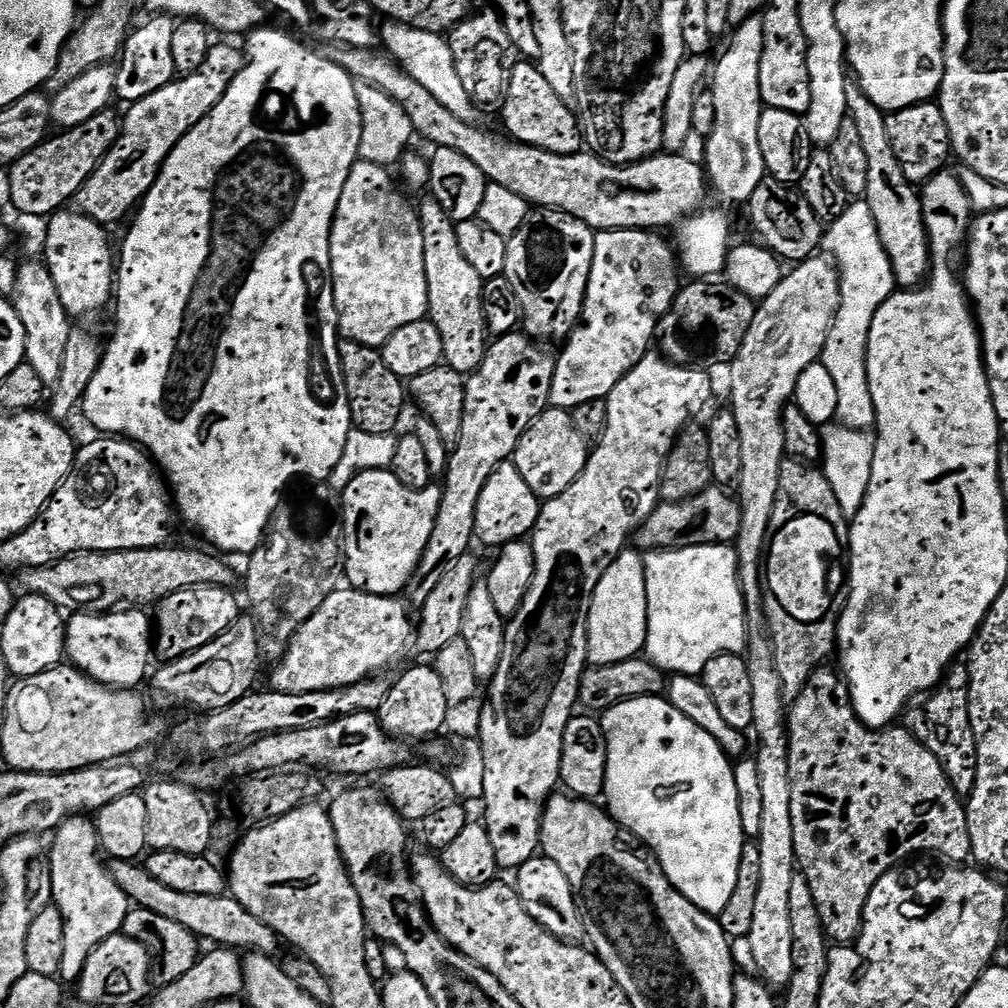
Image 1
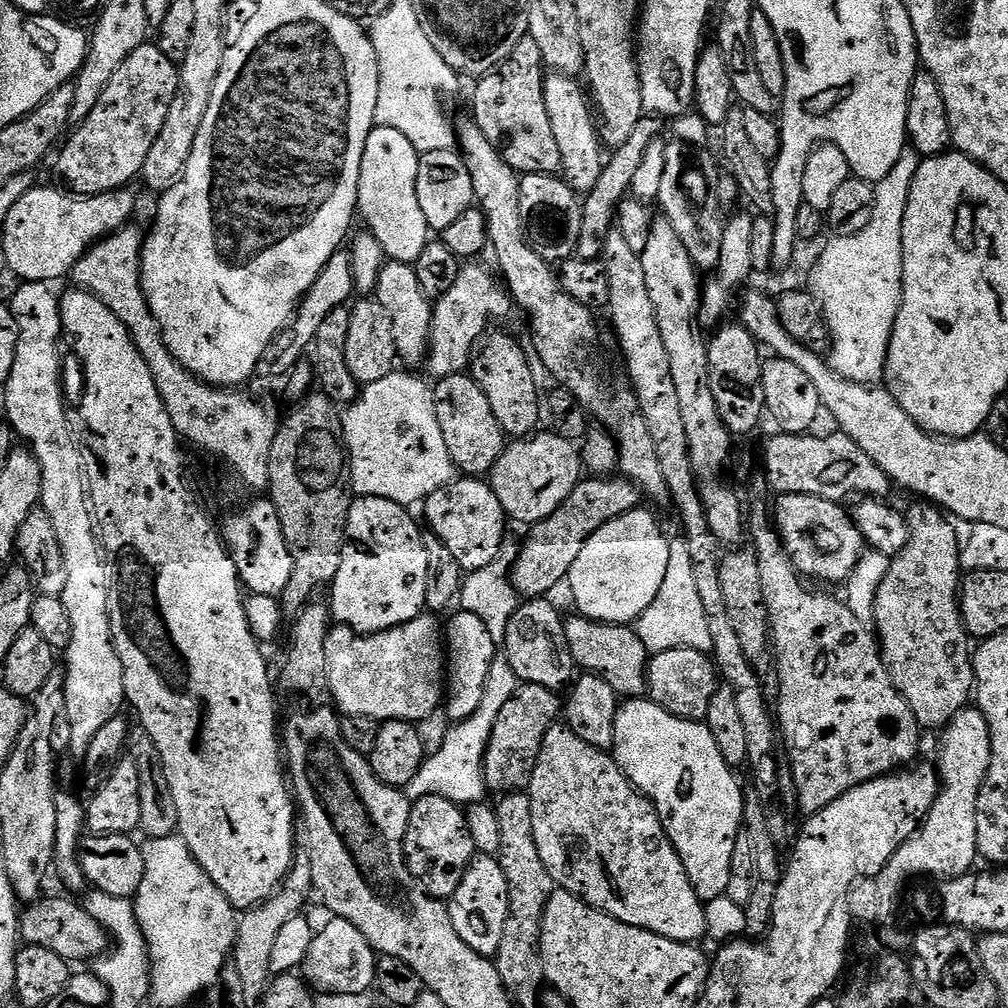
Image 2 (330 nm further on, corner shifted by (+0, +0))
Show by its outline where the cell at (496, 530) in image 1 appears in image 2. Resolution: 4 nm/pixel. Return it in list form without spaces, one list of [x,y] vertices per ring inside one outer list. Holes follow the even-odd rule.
[[[457,478],[451,484],[434,490],[423,501],[427,527],[454,554],[458,566],[465,573],[477,572],[493,563],[501,555],[500,542],[504,538],[506,517],[498,494],[494,494],[491,483],[484,478]]]

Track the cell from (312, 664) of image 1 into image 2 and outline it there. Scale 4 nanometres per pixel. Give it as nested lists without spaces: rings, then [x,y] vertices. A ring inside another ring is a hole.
[[[432,614],[415,616],[410,622],[394,626],[385,632],[361,634],[353,628],[329,627],[326,638],[326,674],[330,674],[328,691],[335,707],[345,717],[365,716],[385,720],[415,722],[426,718],[441,707],[446,695],[446,641],[442,635],[442,624]]]

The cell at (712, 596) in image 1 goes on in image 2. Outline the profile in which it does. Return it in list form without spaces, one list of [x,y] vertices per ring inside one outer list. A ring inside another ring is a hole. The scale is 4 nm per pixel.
[[[683,538],[669,539],[670,566],[666,566],[666,578],[662,578],[662,590],[650,602],[648,609],[634,622],[634,631],[648,647],[649,653],[675,648],[693,648],[699,652],[711,653],[709,627],[706,611],[702,608],[701,595],[698,594],[694,580],[694,562],[691,561],[687,542]]]

